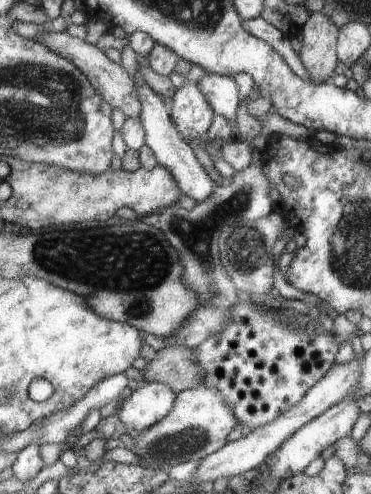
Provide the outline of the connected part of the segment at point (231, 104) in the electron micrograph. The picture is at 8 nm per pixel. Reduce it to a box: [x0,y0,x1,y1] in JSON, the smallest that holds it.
[199,73,241,132]

